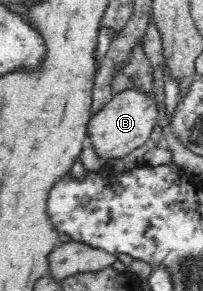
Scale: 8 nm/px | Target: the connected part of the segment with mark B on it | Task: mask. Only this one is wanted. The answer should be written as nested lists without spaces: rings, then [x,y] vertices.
[[[136,88],[121,90],[113,93],[110,102],[92,114],[87,123],[87,136],[92,141],[94,152],[100,158],[106,161],[123,158],[146,143],[152,130],[158,126],[158,118],[160,118],[160,110],[154,96]]]

